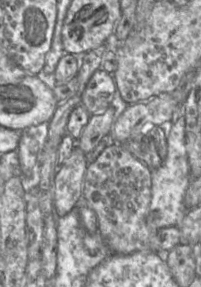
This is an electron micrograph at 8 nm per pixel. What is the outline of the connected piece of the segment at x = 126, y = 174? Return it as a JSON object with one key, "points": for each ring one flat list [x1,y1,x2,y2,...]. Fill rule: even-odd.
{"points":[[109,143,97,159,87,166,82,199,95,212,98,234,112,253,129,254,136,251,156,251,156,232,147,224,151,199,151,170,118,143]]}

